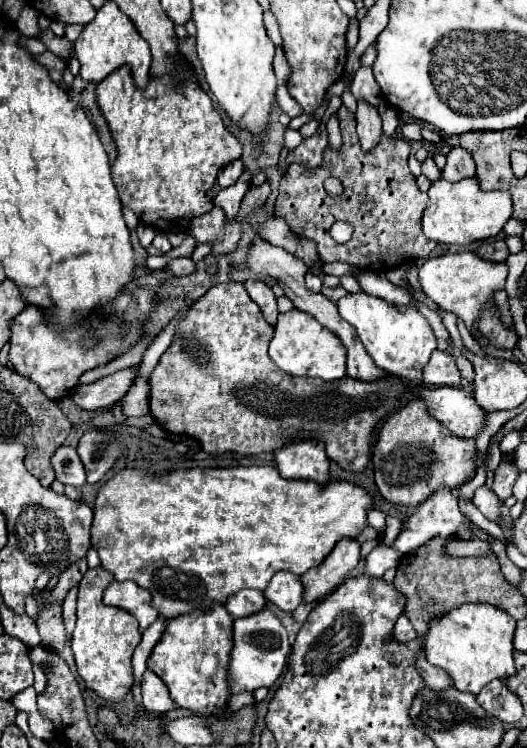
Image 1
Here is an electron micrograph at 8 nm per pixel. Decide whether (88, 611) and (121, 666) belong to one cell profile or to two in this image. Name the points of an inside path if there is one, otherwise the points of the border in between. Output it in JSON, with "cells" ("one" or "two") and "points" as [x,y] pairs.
{"cells":"one","points":[[91,624],[95,637],[111,660],[115,667]]}

